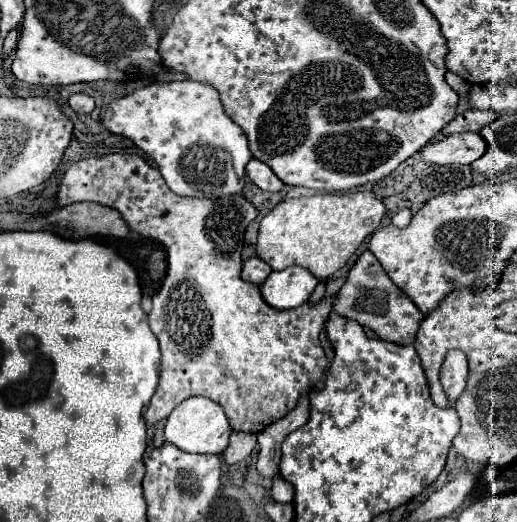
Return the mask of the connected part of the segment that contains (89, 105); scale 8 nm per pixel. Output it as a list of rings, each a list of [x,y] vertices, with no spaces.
[[[74,93],[68,99],[68,105],[76,111],[76,113],[90,113],[94,109],[94,99],[86,93]]]

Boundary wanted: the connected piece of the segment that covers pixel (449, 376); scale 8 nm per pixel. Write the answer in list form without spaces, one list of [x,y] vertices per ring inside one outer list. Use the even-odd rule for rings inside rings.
[[[460,350],[447,353],[441,367],[440,381],[451,402],[455,402],[466,387],[468,361]]]

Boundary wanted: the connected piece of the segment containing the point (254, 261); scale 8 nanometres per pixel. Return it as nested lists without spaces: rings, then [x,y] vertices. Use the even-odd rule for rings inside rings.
[[[250,257],[250,259],[244,261],[242,279],[246,279],[246,281],[252,281],[252,283],[260,285],[270,273],[272,273],[272,267],[260,257]]]

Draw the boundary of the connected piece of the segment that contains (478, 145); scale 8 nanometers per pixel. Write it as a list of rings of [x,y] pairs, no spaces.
[[[452,133],[442,135],[424,149],[420,149],[420,159],[424,163],[438,165],[470,165],[486,151],[486,141],[480,133]]]

